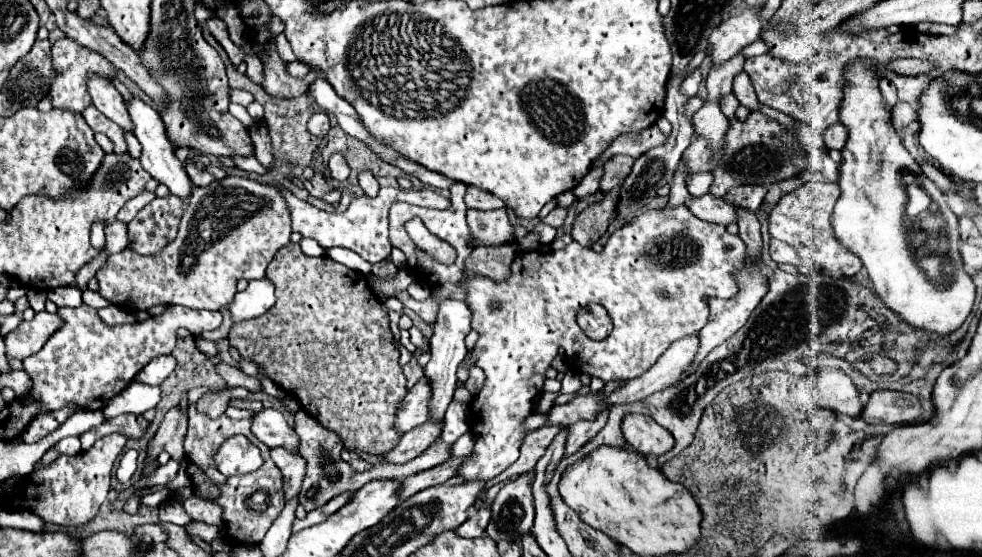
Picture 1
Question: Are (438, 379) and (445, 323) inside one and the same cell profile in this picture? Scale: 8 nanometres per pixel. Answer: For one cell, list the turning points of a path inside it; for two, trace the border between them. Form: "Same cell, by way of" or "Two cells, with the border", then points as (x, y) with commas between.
Same cell, by way of (443, 351)

